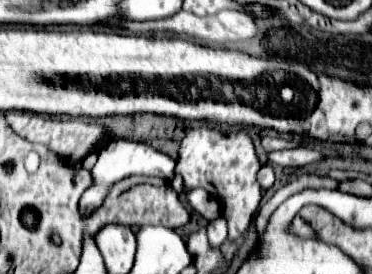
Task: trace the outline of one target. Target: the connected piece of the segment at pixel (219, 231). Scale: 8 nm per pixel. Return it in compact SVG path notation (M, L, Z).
M219 215L217 219L213 219L207 225L207 233L209 233L209 243L213 247L219 247L227 239L227 219L223 215Z

